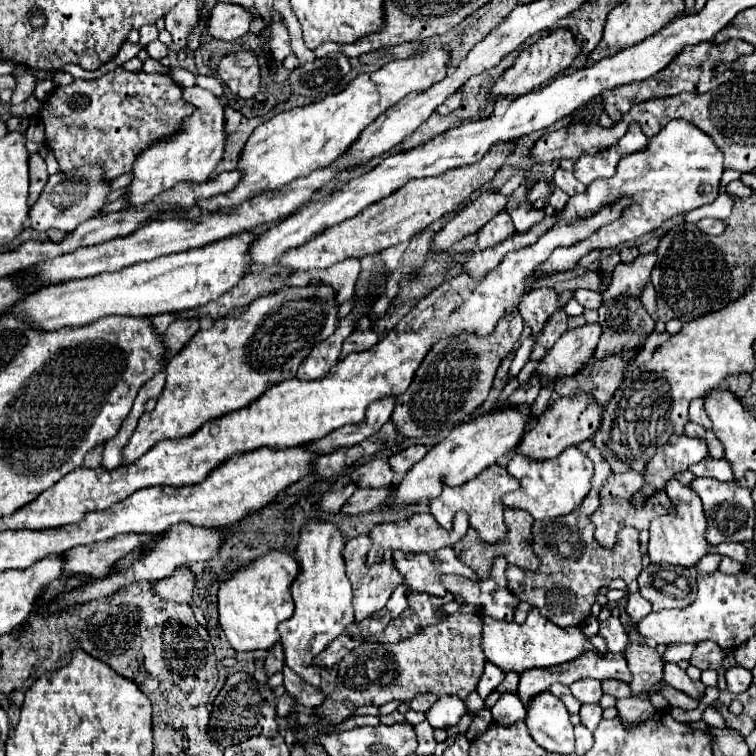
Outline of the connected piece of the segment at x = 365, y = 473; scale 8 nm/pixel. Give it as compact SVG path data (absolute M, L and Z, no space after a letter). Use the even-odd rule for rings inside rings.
M374 458L354 468L350 478L360 488L386 488L396 484L396 472L392 472L388 460L382 460L382 458Z

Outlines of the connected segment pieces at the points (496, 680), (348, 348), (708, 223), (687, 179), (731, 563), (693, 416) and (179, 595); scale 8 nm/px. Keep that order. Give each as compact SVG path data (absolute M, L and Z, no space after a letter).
M486 664L486 668L484 668L484 674L482 674L482 678L480 678L480 682L478 682L478 694L480 694L480 698L486 698L486 696L490 696L494 690L496 690L496 686L500 684L504 680L504 672L500 672L500 668L498 666L494 666L494 664Z
M373 331L354 332L348 336L348 340L344 340L342 344L342 354L340 354L340 360L344 356L348 356L350 352L364 352L374 347L379 342L379 336Z
M702 218L696 222L696 228L704 234L722 234L724 232L724 224L722 220L714 220L714 218Z
M672 120L654 138L648 140L648 148L644 152L624 156L624 160L620 160L616 176L612 176L608 180L592 182L586 188L584 194L572 196L568 200L566 208L558 216L542 220L540 224L532 226L524 234L516 232L514 236L510 236L508 240L504 240L502 244L498 244L490 250L476 252L476 254L468 254L468 252L466 254L456 254L456 260L458 260L458 264L468 266L468 274L472 278L482 278L488 270L496 268L508 252L514 252L514 250L520 250L524 246L534 244L542 236L542 232L552 228L558 220L574 222L578 218L588 218L594 212L598 212L602 206L612 204L614 200L618 200L620 196L634 198L632 206L626 208L624 214L616 222L600 228L596 234L592 234L592 238L588 238L584 242L578 242L572 248L554 250L554 256L550 256L548 262L542 266L550 274L566 272L566 270L572 270L576 266L576 262L584 254L588 254L592 248L604 250L604 248L614 248L620 242L636 240L636 238L656 230L664 220L668 220L676 214L686 214L686 212L690 212L694 208L700 208L704 204L712 204L720 194L722 172L724 172L724 158L722 158L722 152L716 148L714 140L708 134L704 134L700 128L696 128L694 124L690 124L686 120Z
M724 556L722 562L720 562L720 572L724 572L724 574L740 574L742 564L736 562L736 560L730 560L728 556Z
M696 398L690 404L690 420L704 426L704 428L712 428L712 422L704 410L704 398Z
M178 568L172 578L160 580L154 584L154 592L168 602L190 604L194 590L194 574L188 568Z

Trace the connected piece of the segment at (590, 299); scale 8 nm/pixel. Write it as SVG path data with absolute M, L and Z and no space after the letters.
M576 290L576 300L590 310L598 310L602 306L602 294L594 290Z

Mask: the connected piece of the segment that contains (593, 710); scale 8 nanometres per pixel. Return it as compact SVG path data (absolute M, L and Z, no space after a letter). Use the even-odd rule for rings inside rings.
M584 704L580 708L580 720L582 720L582 724L590 732L594 732L598 728L598 722L602 720L602 708L600 708L600 704Z

